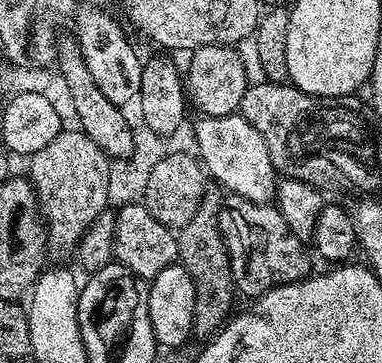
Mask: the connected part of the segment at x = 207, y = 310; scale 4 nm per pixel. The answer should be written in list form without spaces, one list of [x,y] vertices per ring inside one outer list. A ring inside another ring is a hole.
[[[213,188],[206,189],[203,200],[199,204],[199,208],[195,212],[195,216],[191,216],[191,221],[181,230],[176,231],[177,235],[177,256],[179,264],[187,272],[187,276],[191,276],[191,280],[195,284],[195,316],[193,317],[193,334],[206,334],[212,336],[229,321],[233,311],[233,294],[235,295],[235,287],[233,285],[233,273],[231,272],[231,264],[229,263],[229,253],[225,247],[225,238],[221,234],[221,225],[219,224],[219,212],[221,211],[222,195],[217,195],[218,191]]]

